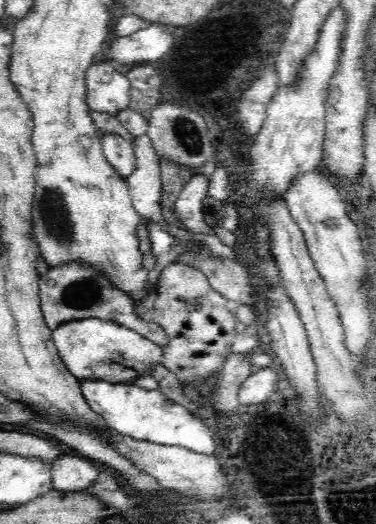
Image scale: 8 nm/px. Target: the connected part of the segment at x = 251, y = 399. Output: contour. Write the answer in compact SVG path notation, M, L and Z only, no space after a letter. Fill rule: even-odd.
M272 366L254 369L252 374L240 385L239 399L241 404L252 406L266 402L270 396L275 395L279 375L278 369L272 368Z

